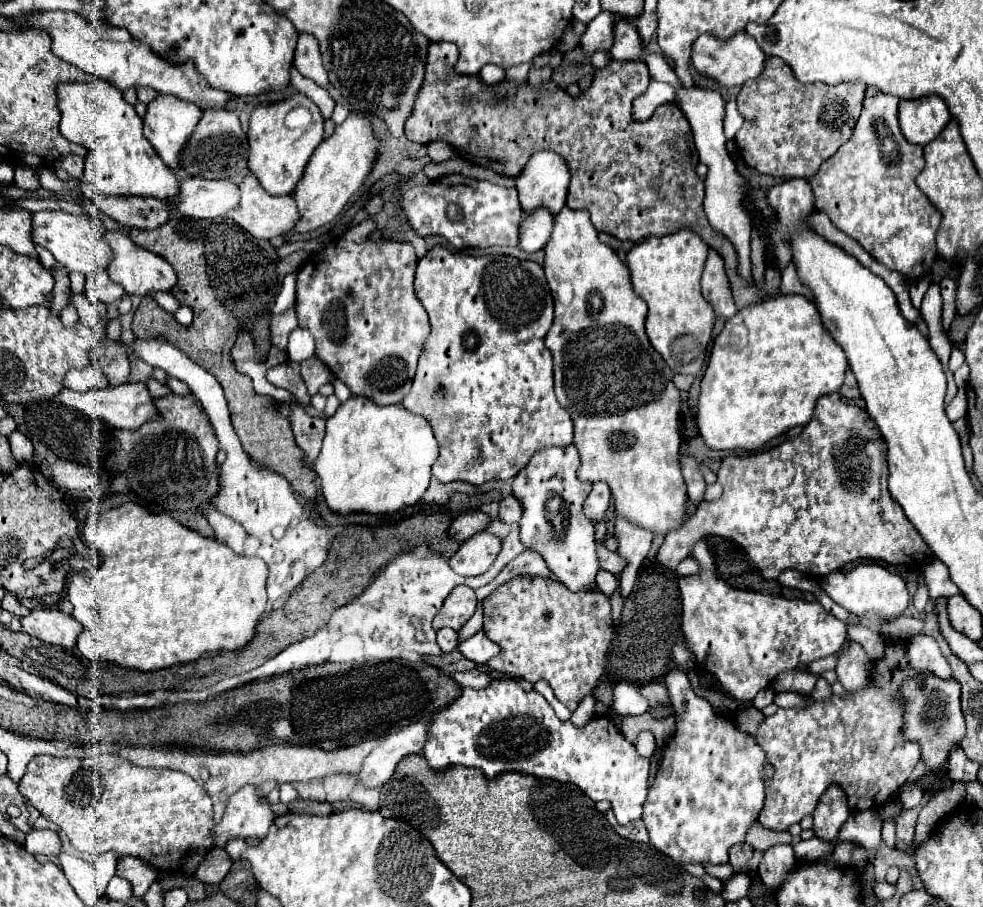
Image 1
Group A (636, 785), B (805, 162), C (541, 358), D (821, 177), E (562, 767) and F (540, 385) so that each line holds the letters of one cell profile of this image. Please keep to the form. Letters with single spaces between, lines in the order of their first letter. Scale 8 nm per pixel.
A E
B
C F
D

